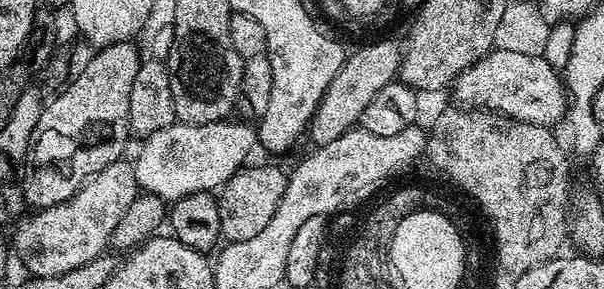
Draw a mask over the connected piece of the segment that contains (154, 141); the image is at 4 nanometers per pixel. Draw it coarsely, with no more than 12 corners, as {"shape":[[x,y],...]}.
{"shape":[[176,122],[139,143],[137,187],[219,191],[249,161],[244,122]]}

